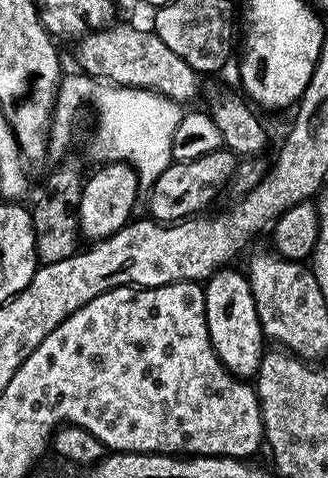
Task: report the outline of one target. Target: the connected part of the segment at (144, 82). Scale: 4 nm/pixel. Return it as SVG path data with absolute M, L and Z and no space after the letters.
M112 23L95 33L86 33L78 38L75 61L88 77L94 77L114 86L127 85L130 89L148 89L168 97L170 101L186 103L199 93L200 74L196 73L181 55L173 55L165 43L161 43L158 32L138 29L135 25Z

